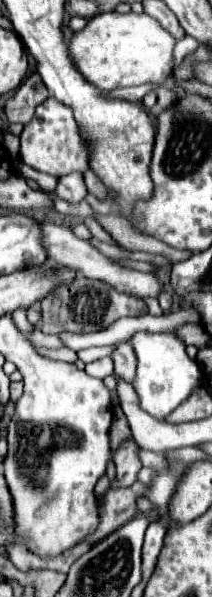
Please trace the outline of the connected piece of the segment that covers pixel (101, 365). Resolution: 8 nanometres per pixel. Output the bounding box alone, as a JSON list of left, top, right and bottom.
[86,357,112,379]

